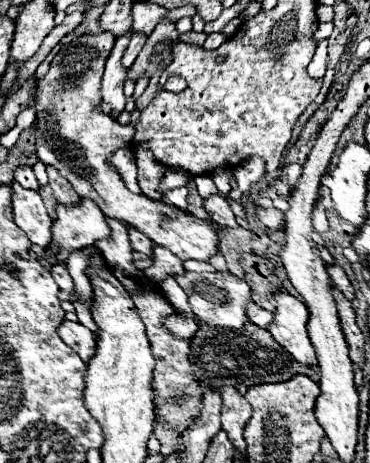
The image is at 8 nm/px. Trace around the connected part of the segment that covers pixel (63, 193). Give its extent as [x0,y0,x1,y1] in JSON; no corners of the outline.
[46,166,80,204]

